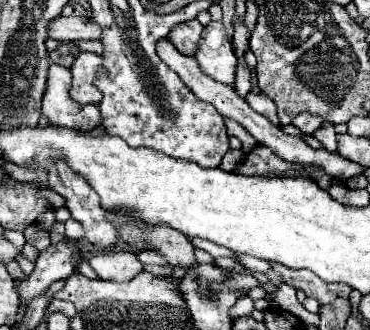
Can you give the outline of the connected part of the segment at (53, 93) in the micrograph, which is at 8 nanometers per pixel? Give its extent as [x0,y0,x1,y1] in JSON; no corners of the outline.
[43,65,101,131]

